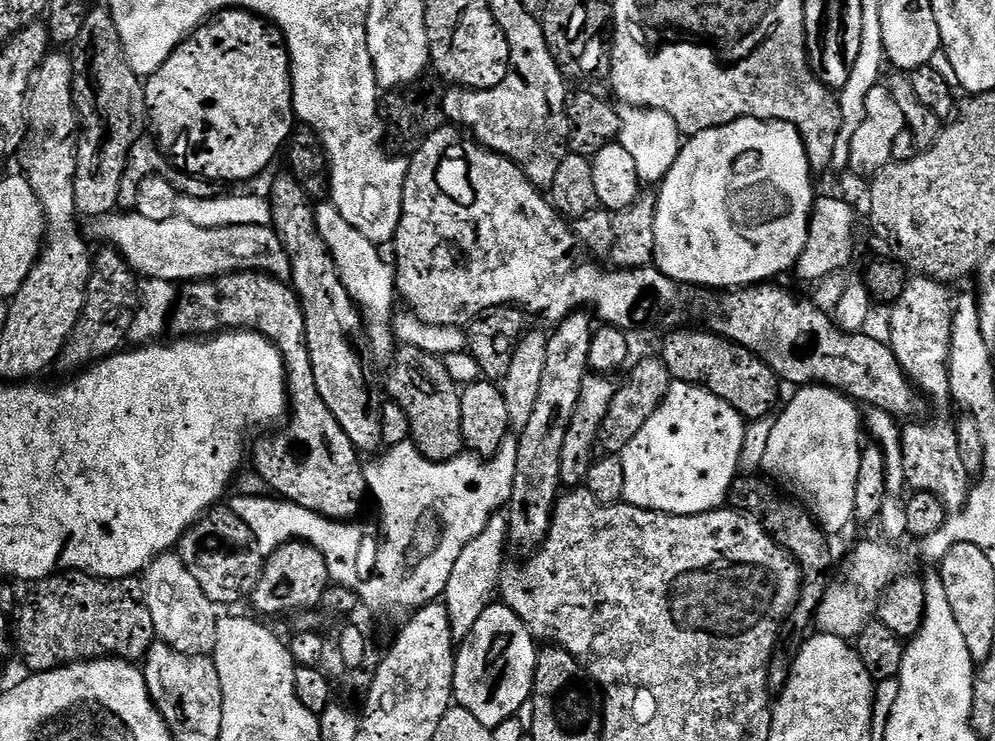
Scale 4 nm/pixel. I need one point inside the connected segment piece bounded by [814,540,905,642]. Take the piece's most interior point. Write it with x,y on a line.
850,605

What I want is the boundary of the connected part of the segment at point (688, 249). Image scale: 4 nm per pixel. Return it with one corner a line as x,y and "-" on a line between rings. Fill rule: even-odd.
744,116
741,120
732,120
730,123
717,128
702,130
689,135
683,141
674,166
659,185
658,195
656,196
654,238
657,268
670,279
685,286
710,290
732,290
737,287
749,287
753,284
765,283
778,278
776,276
786,270
791,271
801,256
802,250
805,249
808,223
812,217
812,206
818,199
818,192
812,189
812,179
814,179
812,164
808,161
806,146
803,138
800,137
799,130
792,124
787,124
781,120
759,120
753,116

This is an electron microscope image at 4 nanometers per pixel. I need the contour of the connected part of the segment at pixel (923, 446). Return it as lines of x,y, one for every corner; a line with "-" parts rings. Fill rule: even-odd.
944,416
937,420
928,420
925,424
916,423
920,422
905,423
900,434
902,466
907,487
917,492
934,494
949,513
962,510
962,506
966,506
970,477
966,474
966,466
962,466
962,458
958,454
956,424

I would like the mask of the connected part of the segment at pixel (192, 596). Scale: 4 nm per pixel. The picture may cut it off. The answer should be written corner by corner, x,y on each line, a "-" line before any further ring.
163,552
142,573
144,601
150,610
159,641
187,656
211,657
216,637
217,605
198,586
198,578
186,570
182,558
175,552

